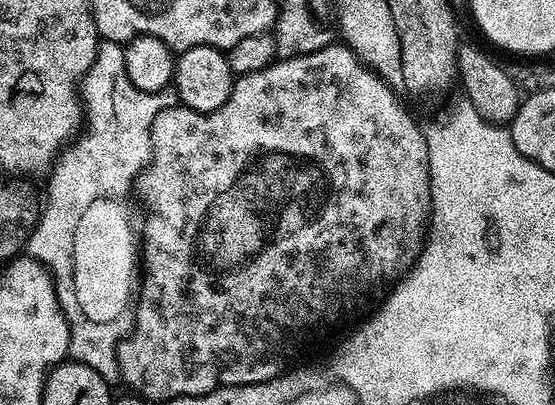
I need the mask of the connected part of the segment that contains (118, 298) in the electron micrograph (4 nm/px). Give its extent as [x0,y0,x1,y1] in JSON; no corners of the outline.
[27,41,177,384]

